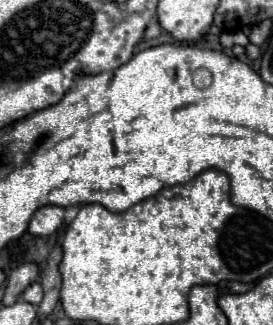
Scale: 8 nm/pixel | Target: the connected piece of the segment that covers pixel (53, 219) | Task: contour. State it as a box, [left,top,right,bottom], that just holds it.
[28,206,64,236]

